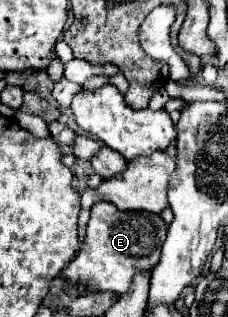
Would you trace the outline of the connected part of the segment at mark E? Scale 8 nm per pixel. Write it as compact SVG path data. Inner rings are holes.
M97 202L91 208L87 236L81 252L71 260L63 278L69 282L83 282L91 290L111 290L127 294L137 272L151 272L161 256L161 246L167 236L167 224L159 214L151 212L123 212L115 204Z

